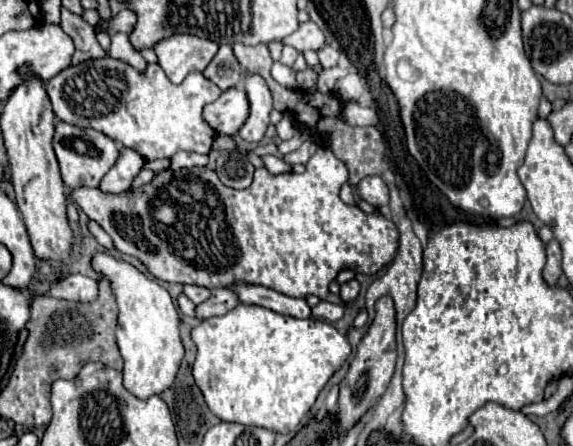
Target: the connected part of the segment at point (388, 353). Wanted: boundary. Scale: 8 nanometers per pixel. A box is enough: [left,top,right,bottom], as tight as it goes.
[338,297,396,427]

